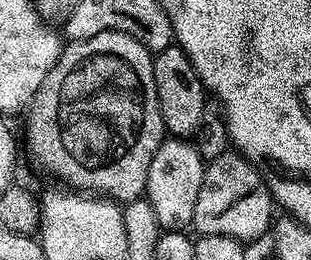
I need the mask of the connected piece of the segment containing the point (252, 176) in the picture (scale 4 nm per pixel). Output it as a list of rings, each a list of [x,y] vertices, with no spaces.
[[[228,151],[206,162],[197,207],[193,207],[193,229],[199,235],[225,235],[248,243],[269,232],[273,224],[273,198],[259,170],[240,153]]]

